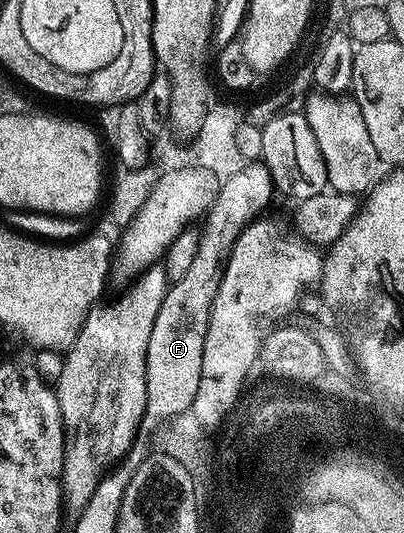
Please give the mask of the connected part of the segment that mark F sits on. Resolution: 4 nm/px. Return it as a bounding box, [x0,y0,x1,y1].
[147,161,273,407]

